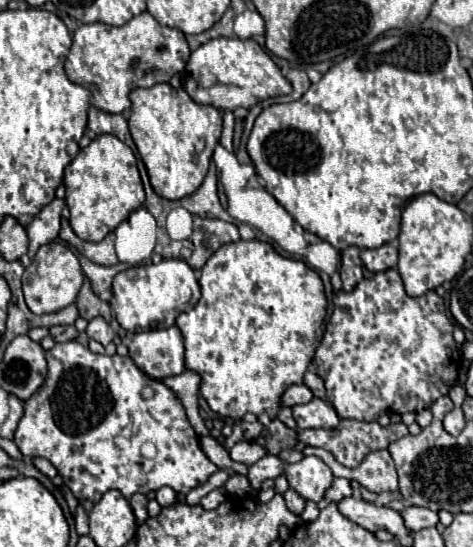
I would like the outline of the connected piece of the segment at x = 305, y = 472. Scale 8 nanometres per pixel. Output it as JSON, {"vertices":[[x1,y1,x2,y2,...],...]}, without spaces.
{"vertices":[[304,457,294,465,286,465,286,477,294,491,298,491,304,499,320,501,324,491,332,485,334,475,330,467,320,457]]}

